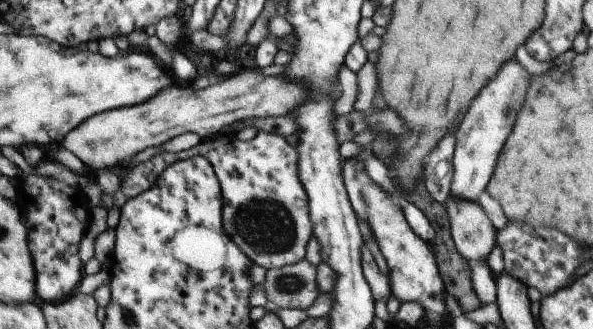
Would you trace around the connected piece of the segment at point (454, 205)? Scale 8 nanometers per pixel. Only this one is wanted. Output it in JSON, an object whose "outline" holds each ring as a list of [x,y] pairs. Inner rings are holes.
{"outline":[[[451,196],[446,208],[451,217],[457,250],[473,267],[487,261],[496,248],[498,228],[490,222],[480,204]]]}

